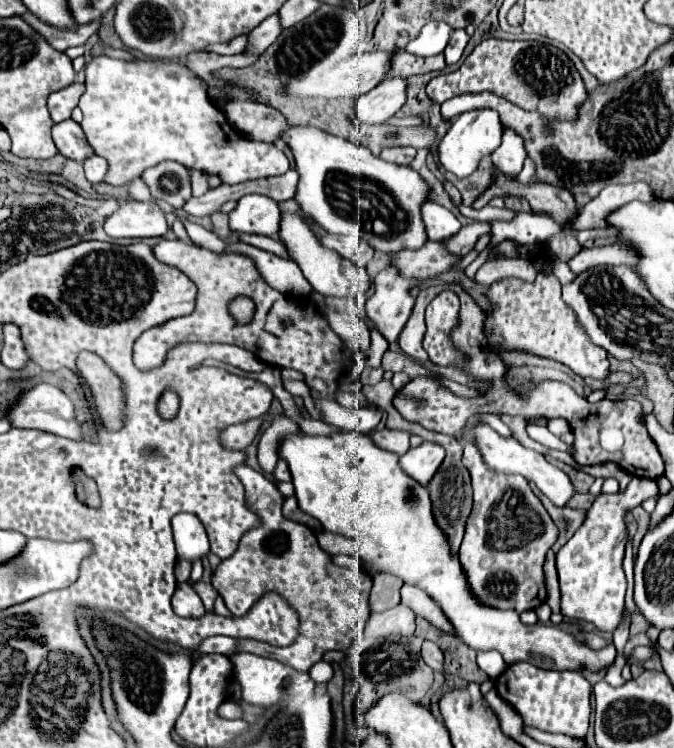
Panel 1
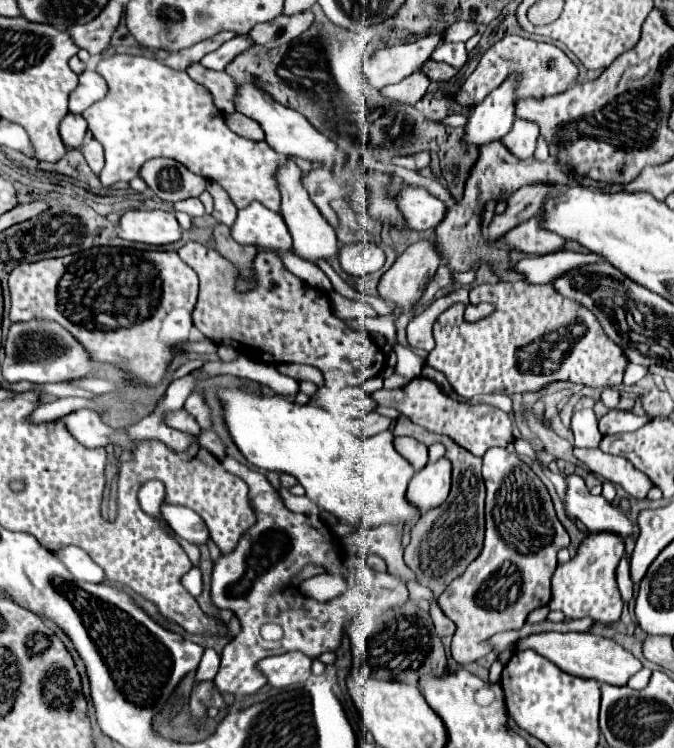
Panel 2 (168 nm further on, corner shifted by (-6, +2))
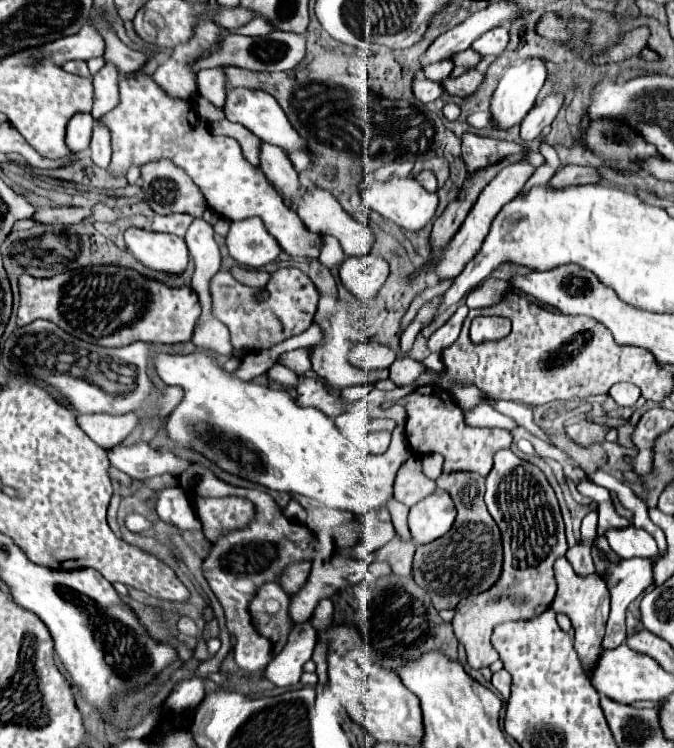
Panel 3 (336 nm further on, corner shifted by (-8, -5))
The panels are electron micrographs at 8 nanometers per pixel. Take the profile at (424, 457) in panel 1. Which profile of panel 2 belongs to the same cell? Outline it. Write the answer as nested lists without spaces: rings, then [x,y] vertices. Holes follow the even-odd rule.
[[[446,458],[438,462],[430,462],[420,474],[414,474],[414,478],[408,484],[406,498],[408,502],[420,512],[428,512],[432,508],[438,508],[444,504],[450,492],[450,462]]]

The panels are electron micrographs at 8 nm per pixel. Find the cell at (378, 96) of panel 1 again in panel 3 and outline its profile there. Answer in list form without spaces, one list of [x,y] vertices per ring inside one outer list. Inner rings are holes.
[[[416,75],[412,81],[412,93],[414,93],[414,97],[418,97],[418,101],[430,103],[430,101],[438,99],[444,93],[444,89],[440,83],[434,83],[434,81],[426,79],[424,75]]]

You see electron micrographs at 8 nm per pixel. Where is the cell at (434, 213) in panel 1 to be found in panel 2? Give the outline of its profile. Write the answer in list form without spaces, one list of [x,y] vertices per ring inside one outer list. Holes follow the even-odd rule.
[[[404,184],[404,188],[396,194],[396,204],[406,226],[412,230],[436,228],[446,214],[442,200],[438,200],[426,188],[414,184]]]

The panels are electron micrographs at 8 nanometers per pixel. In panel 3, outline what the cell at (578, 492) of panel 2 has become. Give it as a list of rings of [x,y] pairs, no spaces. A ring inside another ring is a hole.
[[[628,525],[624,529],[606,529],[604,537],[608,539],[610,547],[624,559],[632,557],[656,557],[658,547],[656,541],[644,529],[636,529]]]

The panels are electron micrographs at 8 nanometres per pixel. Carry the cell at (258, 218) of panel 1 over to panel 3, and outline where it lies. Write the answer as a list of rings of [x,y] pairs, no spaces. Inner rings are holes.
[[[258,217],[232,223],[226,235],[226,245],[236,263],[248,267],[262,267],[282,253],[282,247],[278,247],[274,237],[266,233],[266,225],[262,225],[262,219]]]

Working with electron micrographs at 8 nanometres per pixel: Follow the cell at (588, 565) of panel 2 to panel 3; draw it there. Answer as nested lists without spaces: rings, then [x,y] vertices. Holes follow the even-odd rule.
[[[561,557],[554,563],[554,577],[556,577],[556,597],[552,601],[552,609],[556,613],[564,613],[570,617],[574,627],[574,649],[578,651],[578,657],[582,661],[584,669],[590,669],[594,661],[598,659],[598,653],[602,651],[600,639],[604,635],[604,625],[610,613],[610,591],[606,589],[606,581],[600,575],[578,575],[565,557]]]

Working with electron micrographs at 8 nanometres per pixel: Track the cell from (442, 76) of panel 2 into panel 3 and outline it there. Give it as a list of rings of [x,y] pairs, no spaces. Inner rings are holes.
[[[470,69],[468,73],[464,73],[460,77],[448,77],[446,81],[442,81],[442,87],[448,95],[466,97],[476,91],[476,87],[480,85],[482,79],[484,79],[484,75],[478,69]]]

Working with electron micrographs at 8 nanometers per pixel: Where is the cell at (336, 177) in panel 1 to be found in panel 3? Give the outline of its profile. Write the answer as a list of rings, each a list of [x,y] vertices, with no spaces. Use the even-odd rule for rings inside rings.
[[[230,89],[226,97],[226,119],[244,125],[250,129],[256,137],[260,137],[264,143],[280,147],[286,155],[294,151],[308,151],[306,139],[290,125],[288,117],[284,115],[278,101],[266,93],[266,91],[252,91],[252,89]]]

